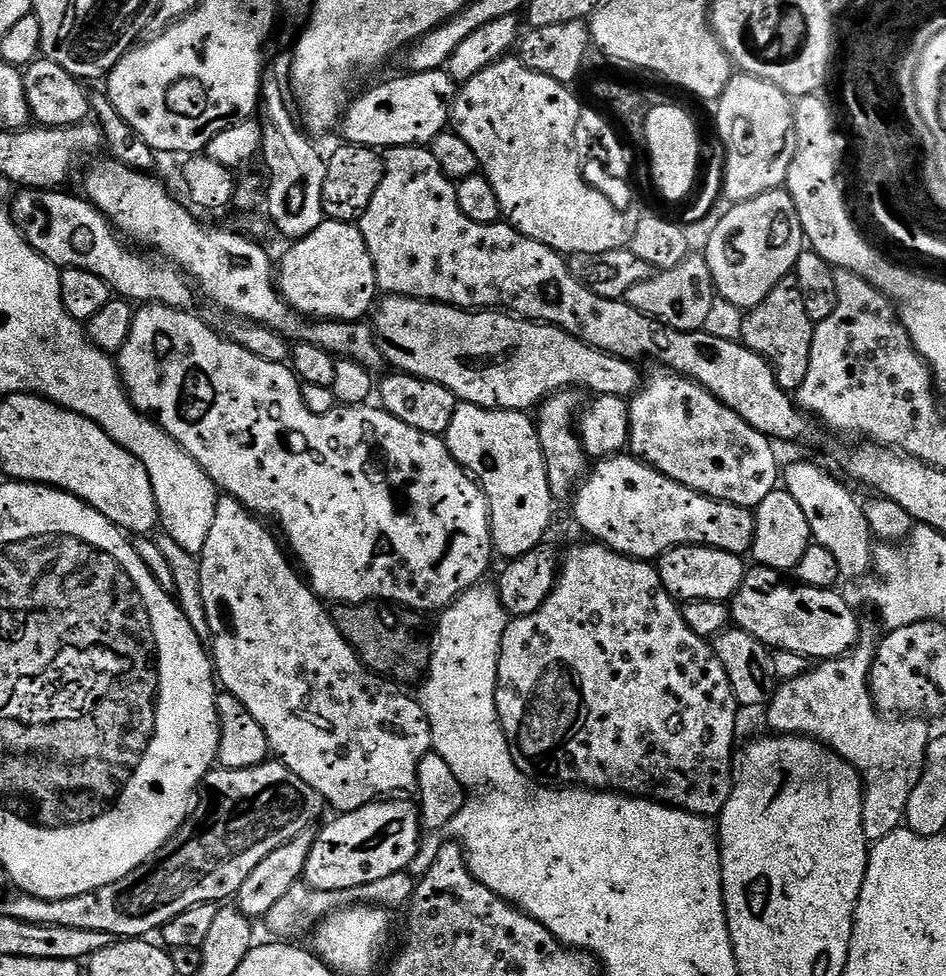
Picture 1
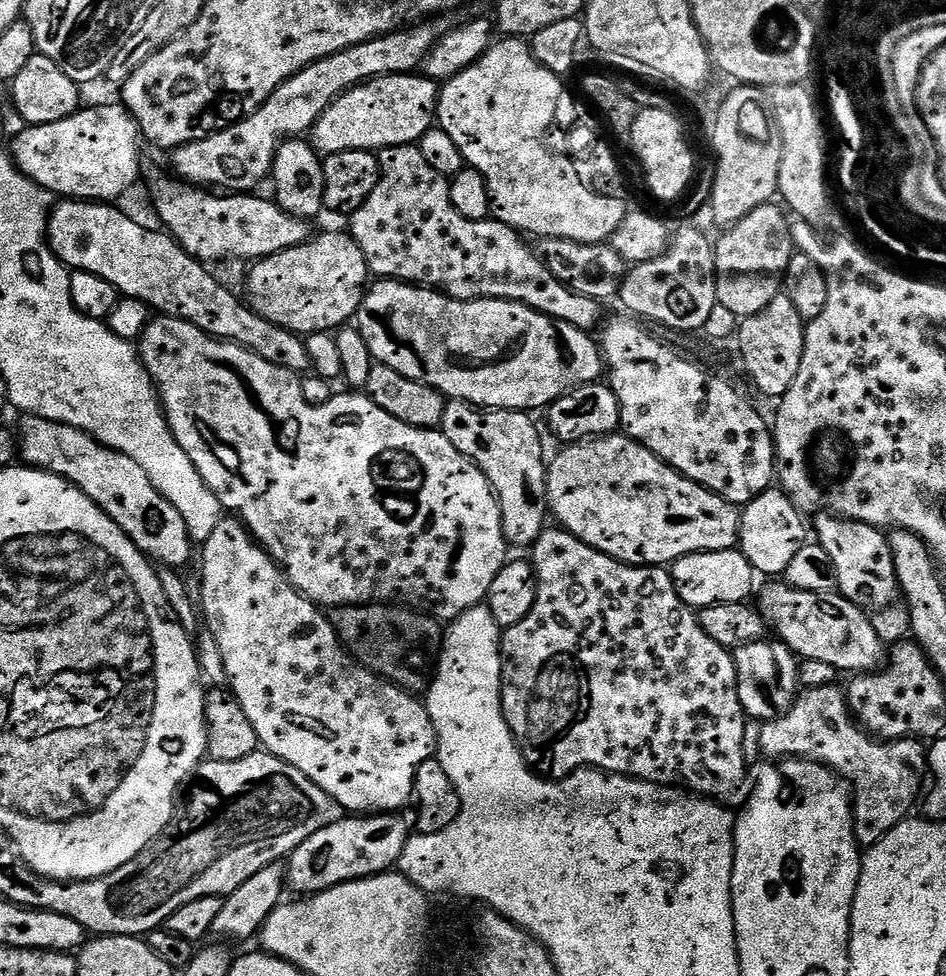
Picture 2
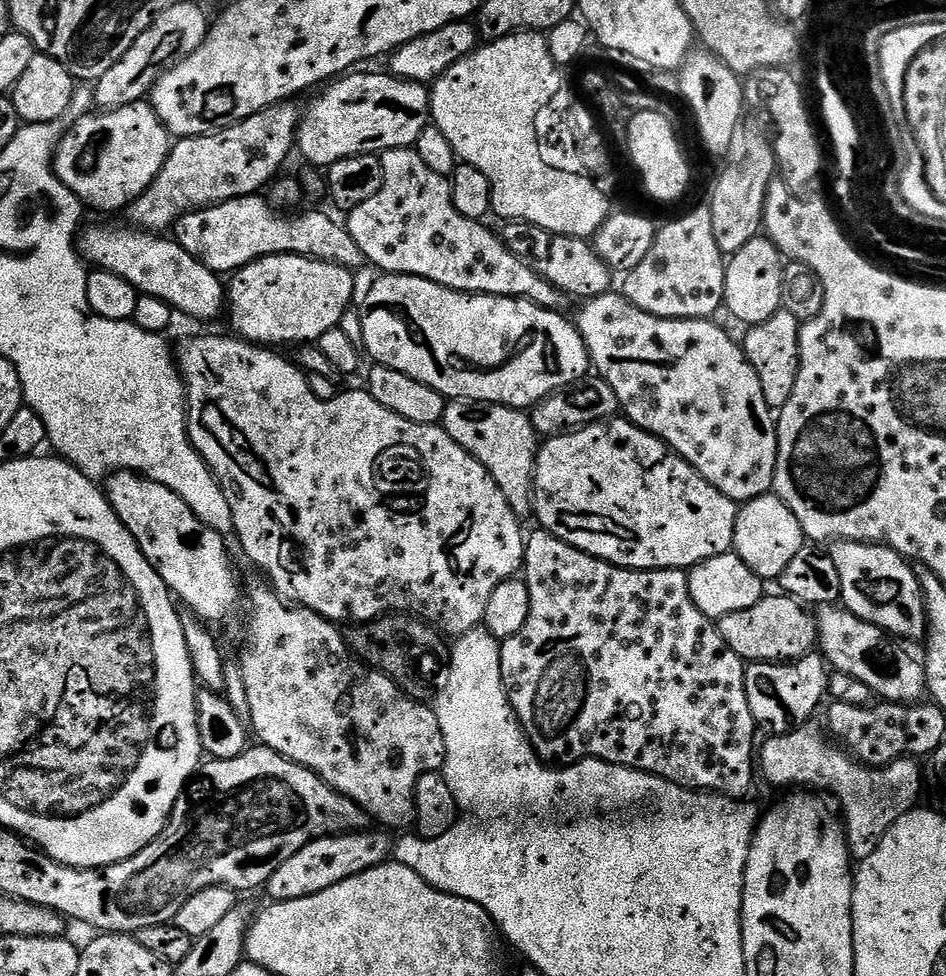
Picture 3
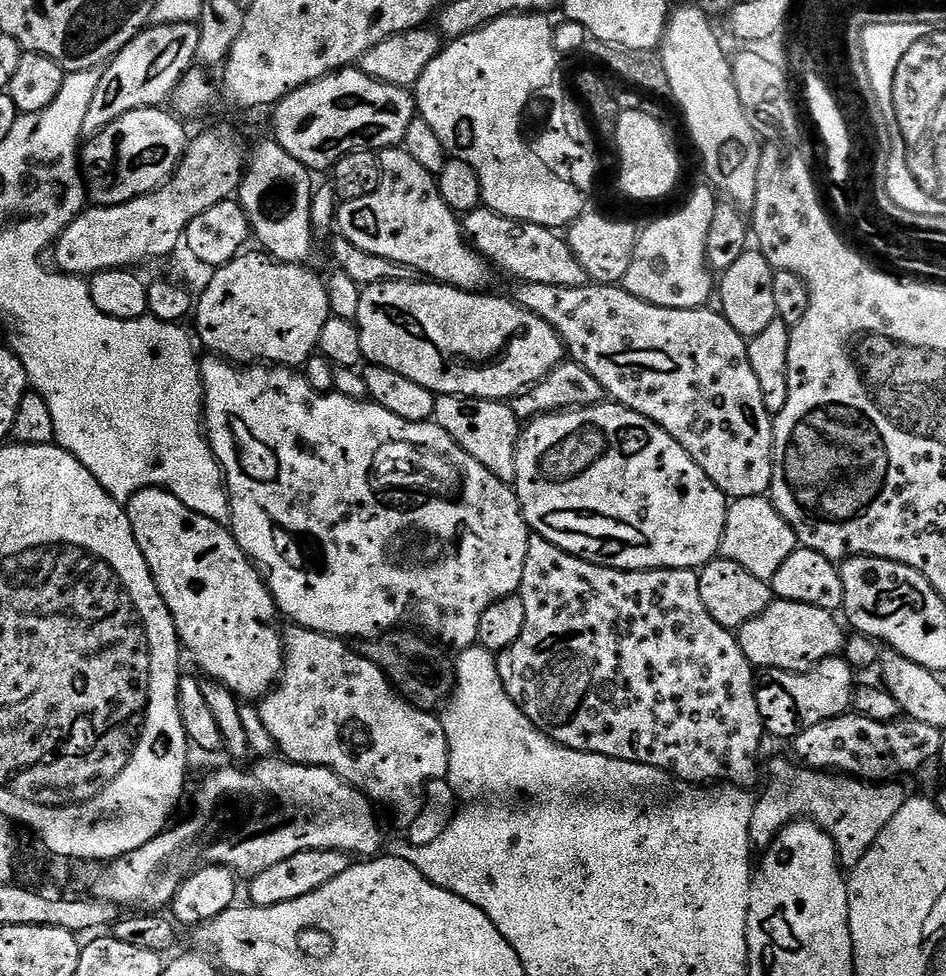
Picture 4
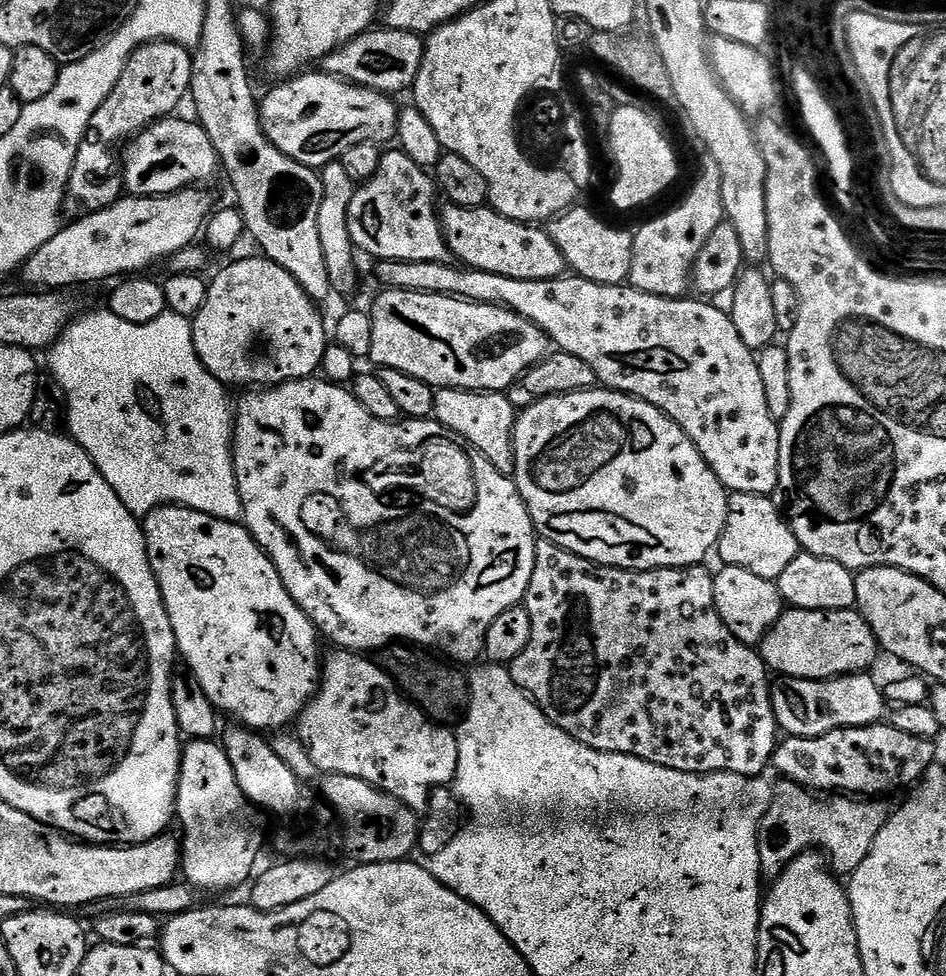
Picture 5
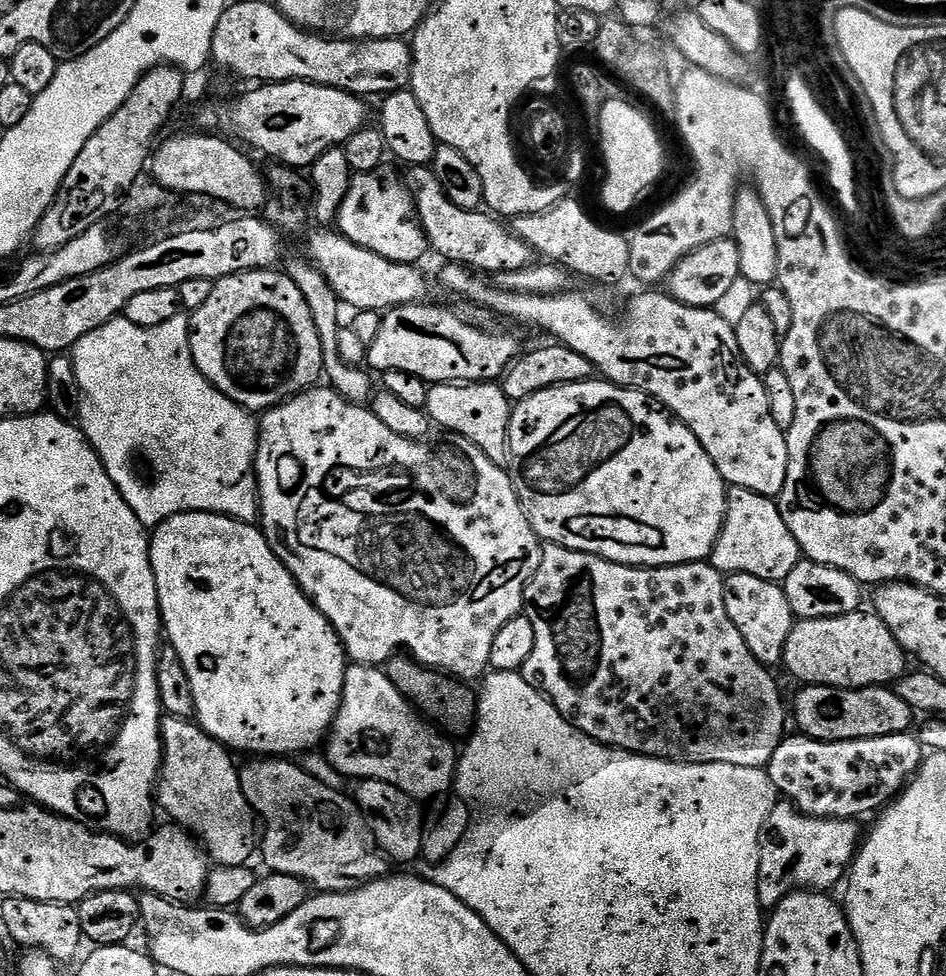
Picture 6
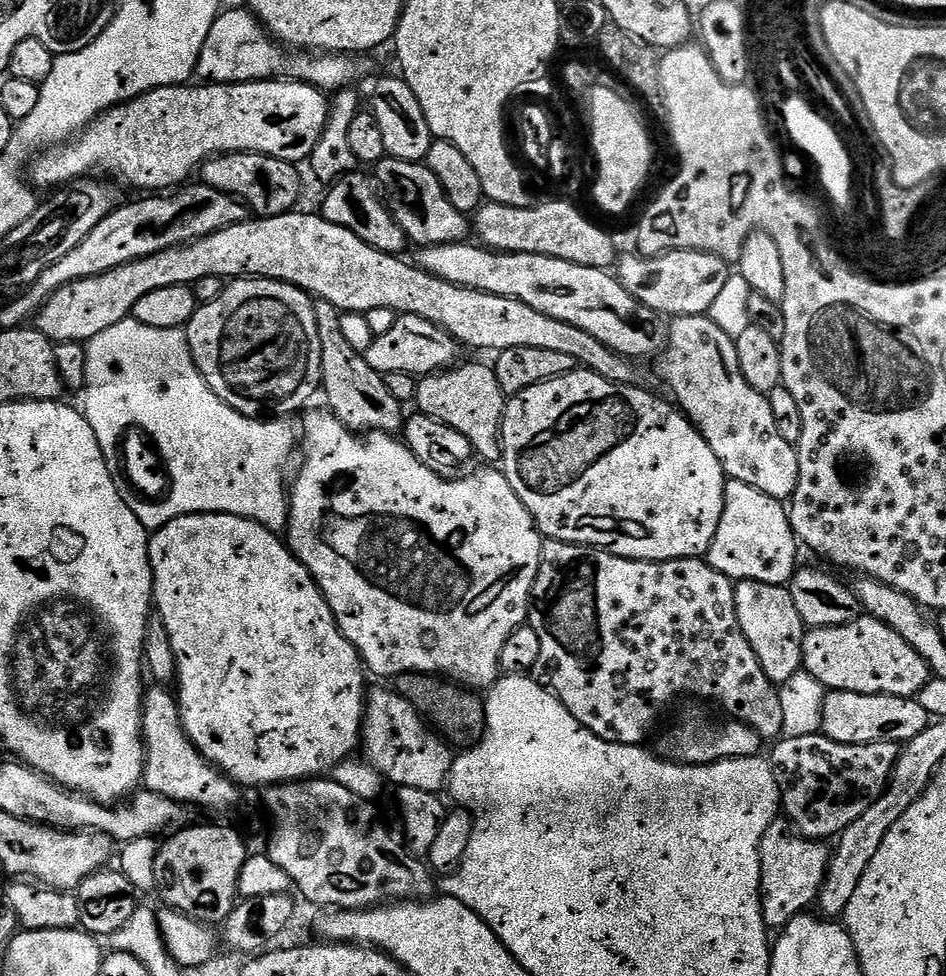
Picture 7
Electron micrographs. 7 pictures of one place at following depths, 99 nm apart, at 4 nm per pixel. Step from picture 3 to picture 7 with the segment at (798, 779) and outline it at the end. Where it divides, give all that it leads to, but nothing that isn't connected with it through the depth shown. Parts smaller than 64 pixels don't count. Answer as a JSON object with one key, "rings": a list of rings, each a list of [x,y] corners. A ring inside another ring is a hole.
{"rings":[[[783,823],[771,824],[760,843],[760,905],[764,923],[772,930],[783,930],[794,917],[807,913],[808,907],[817,903],[830,855],[827,843],[793,834]]]}

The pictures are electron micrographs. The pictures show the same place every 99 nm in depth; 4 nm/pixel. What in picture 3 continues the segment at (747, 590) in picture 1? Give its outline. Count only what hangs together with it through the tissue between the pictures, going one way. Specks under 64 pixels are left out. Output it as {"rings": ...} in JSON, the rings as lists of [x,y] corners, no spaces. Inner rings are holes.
{"rings":[[[821,605],[817,612],[817,643],[825,661],[837,672],[866,684],[873,695],[887,703],[915,703],[927,691],[923,663],[908,654],[887,633],[858,618],[842,606]]]}

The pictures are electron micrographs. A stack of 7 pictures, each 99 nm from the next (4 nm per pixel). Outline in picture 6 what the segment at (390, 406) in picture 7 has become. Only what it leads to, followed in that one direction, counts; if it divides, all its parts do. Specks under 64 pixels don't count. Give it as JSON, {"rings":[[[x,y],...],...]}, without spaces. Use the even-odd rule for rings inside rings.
{"rings":[[[301,258],[294,261],[289,268],[286,268],[286,275],[294,282],[294,286],[298,286],[298,290],[302,290],[302,298],[306,298],[306,306],[310,306],[310,318],[314,318],[314,326],[318,326],[327,383],[350,403],[363,405],[373,395],[374,387],[372,388],[371,378],[367,376],[369,373],[363,367],[350,366],[344,361],[342,354],[338,354],[338,330],[342,327],[342,320],[340,320],[342,301],[338,298],[338,294],[334,294],[327,278],[307,259]]]}

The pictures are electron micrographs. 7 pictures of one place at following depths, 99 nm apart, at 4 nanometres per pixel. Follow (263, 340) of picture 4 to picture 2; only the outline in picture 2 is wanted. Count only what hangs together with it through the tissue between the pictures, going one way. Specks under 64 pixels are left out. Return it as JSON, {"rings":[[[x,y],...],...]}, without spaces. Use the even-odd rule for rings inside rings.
{"rings":[[[347,231],[313,235],[308,243],[266,256],[251,268],[247,296],[250,307],[262,318],[297,334],[332,332],[347,325],[351,321],[348,319],[359,313],[370,284],[360,244]]]}

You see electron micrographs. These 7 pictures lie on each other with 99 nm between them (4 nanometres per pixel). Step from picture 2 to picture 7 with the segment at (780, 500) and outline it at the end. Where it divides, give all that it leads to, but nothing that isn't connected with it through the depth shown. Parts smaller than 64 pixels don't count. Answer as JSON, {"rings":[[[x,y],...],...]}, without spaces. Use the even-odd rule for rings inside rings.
{"rings":[[[729,479],[725,483],[722,518],[706,557],[709,566],[734,582],[753,580],[784,586],[798,571],[796,548],[798,541],[788,520],[788,508],[781,501],[746,482]]]}

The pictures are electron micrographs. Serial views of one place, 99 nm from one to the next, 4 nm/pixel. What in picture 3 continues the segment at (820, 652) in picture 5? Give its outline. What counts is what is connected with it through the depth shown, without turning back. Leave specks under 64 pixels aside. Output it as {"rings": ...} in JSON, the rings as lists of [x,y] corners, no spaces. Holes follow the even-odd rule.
{"rings":[[[765,594],[750,610],[726,614],[718,627],[726,646],[745,662],[795,662],[818,644],[815,615],[800,601],[783,594]]]}

